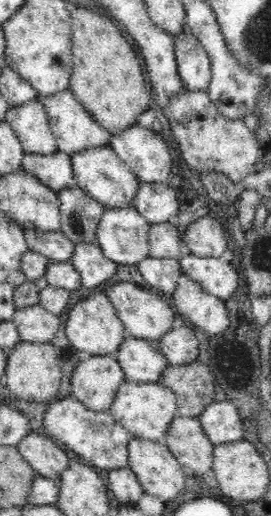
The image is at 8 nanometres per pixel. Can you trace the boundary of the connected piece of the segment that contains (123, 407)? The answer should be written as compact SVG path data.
M125 379L118 388L108 411L116 421L125 427L134 438L142 438L155 442L161 441L168 431L170 422L175 418L177 410L176 394L159 382L134 382Z

